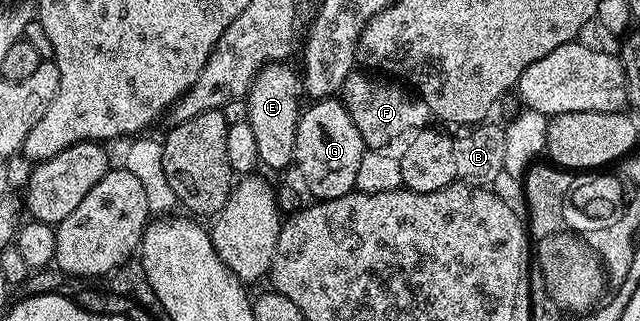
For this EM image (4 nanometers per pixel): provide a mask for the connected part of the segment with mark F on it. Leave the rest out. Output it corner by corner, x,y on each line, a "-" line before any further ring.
362,71
350,74
340,92
340,97
360,131
367,150
382,151
386,156
401,160
422,130
431,120
430,110
424,100
416,98
411,92
404,93
399,84
388,81
384,84

